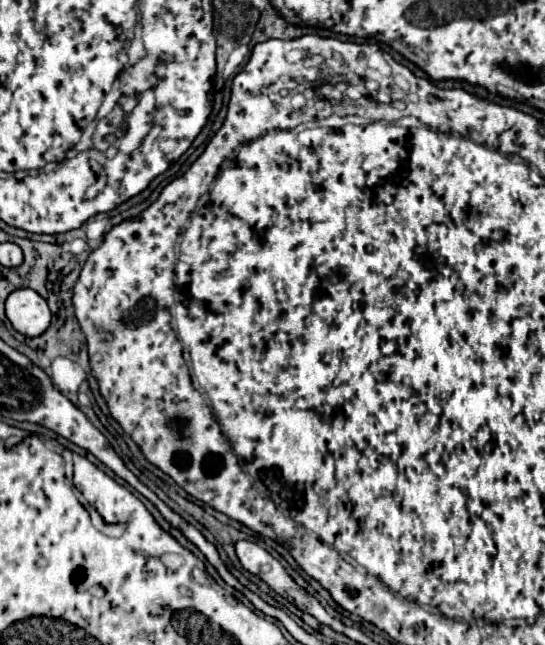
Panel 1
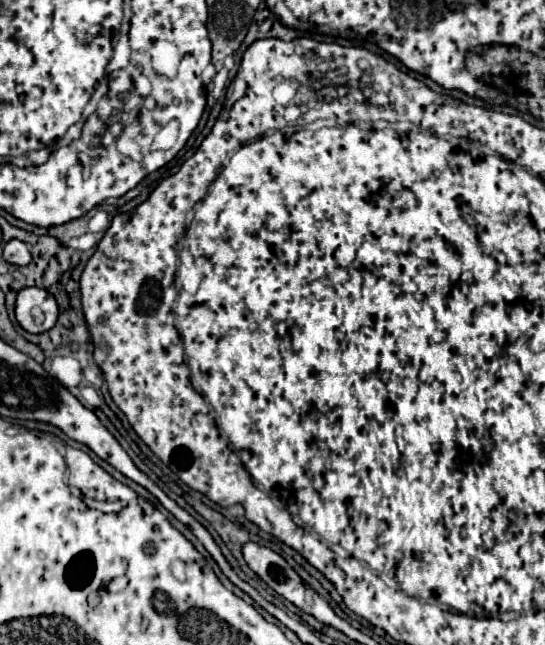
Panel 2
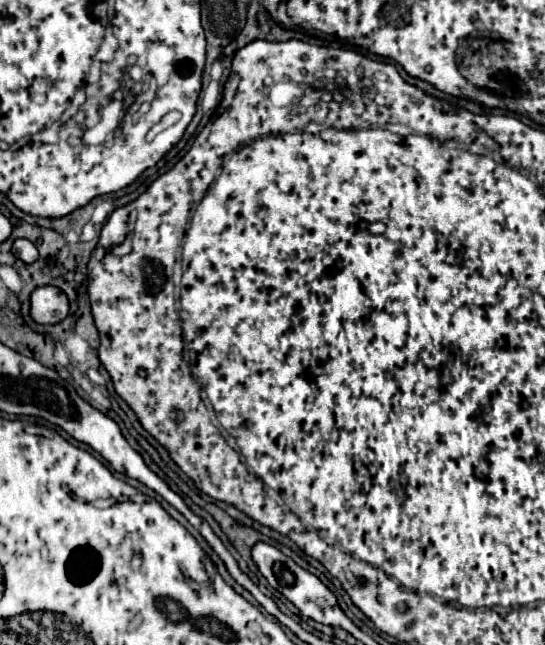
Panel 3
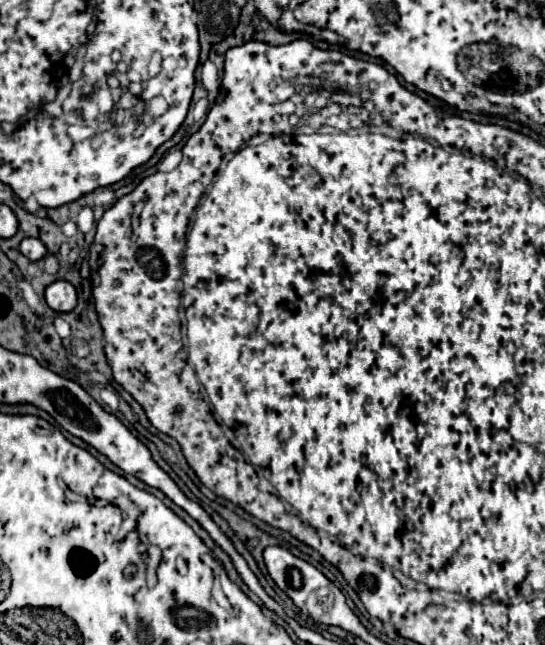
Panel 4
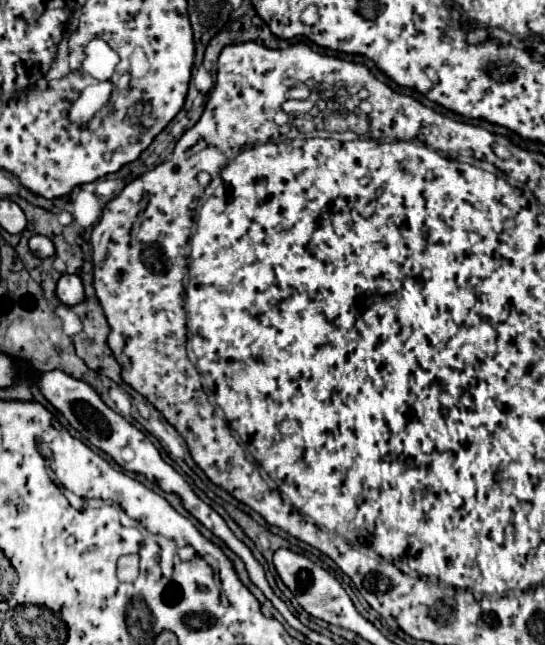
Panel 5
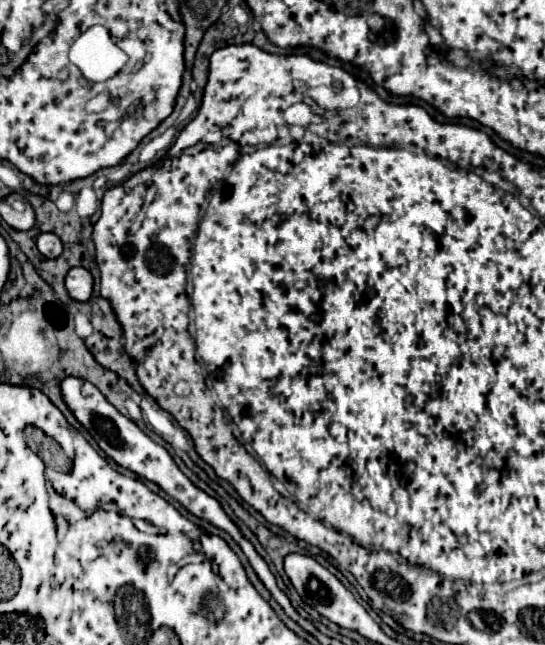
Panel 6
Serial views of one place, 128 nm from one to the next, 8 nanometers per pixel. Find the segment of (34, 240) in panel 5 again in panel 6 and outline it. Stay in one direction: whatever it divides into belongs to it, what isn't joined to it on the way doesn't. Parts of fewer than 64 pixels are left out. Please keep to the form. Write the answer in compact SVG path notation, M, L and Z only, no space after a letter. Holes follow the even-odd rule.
M40 234L36 240L36 246L40 254L46 258L58 258L62 252L62 242L56 234Z

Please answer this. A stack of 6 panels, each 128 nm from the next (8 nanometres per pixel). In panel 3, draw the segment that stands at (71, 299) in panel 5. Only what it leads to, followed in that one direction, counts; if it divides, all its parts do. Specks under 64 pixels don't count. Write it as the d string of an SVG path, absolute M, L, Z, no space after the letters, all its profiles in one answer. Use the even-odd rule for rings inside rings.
M40 286L30 296L30 318L38 324L58 324L68 314L66 296L54 286Z

